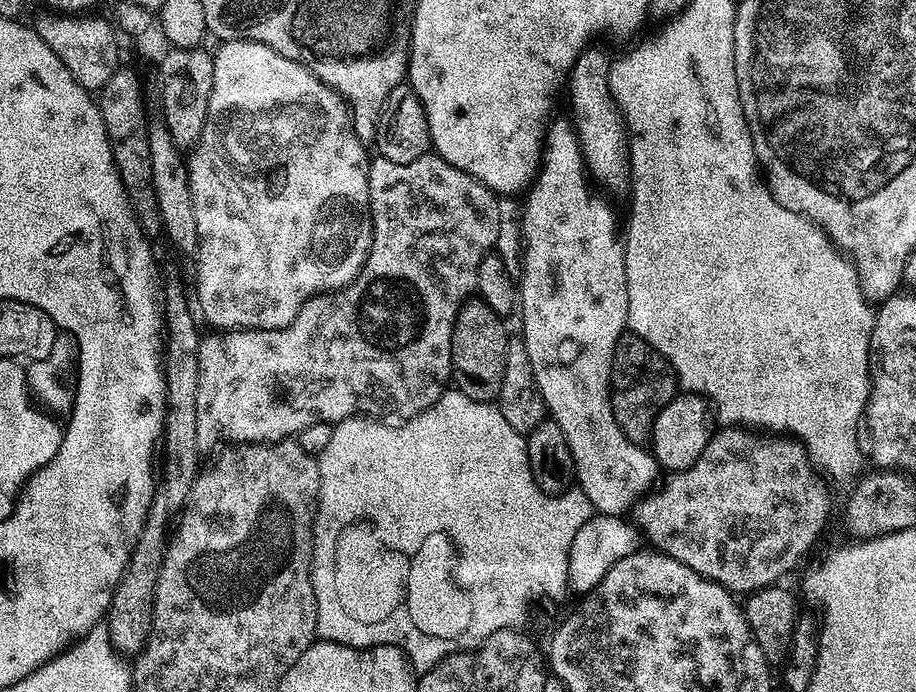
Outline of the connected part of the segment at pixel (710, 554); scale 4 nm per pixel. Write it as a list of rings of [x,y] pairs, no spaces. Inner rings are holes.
[[[724,426],[719,430],[713,431],[710,442],[706,442],[706,450],[690,466],[681,472],[673,472],[667,477],[664,488],[657,487],[647,496],[641,499],[634,509],[634,523],[642,531],[643,539],[651,545],[655,551],[666,554],[682,566],[690,566],[698,574],[702,574],[715,584],[721,584],[733,594],[751,594],[760,588],[766,588],[777,583],[779,576],[784,576],[808,551],[812,548],[812,543],[820,536],[820,531],[824,528],[824,523],[828,520],[828,515],[832,512],[832,496],[828,493],[828,484],[816,473],[817,465],[812,456],[809,455],[807,448],[799,439],[793,438],[788,434],[765,434],[760,430],[753,430],[748,426]]]

